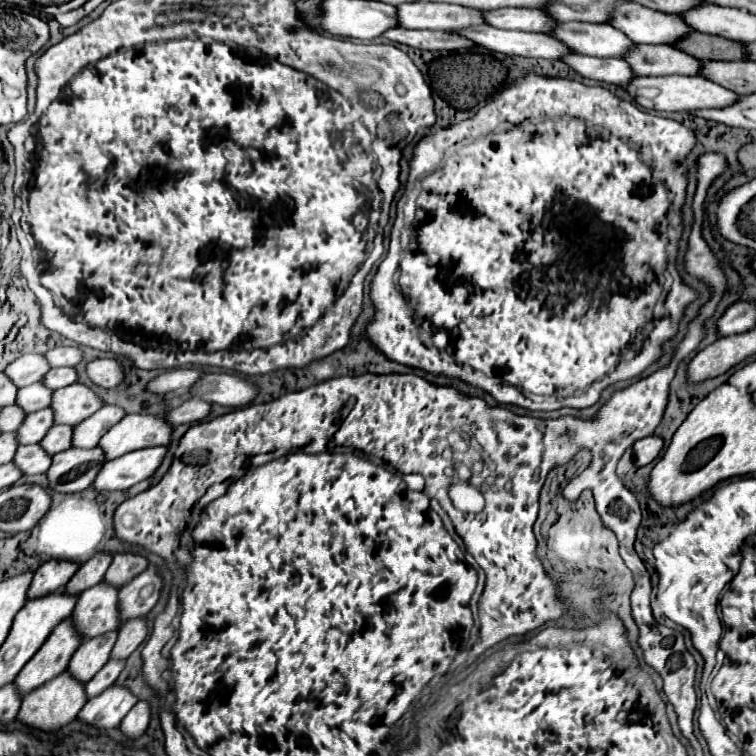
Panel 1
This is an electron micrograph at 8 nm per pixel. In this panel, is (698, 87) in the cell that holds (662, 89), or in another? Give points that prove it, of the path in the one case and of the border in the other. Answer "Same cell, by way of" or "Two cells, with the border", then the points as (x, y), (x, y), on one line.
Same cell, by way of (680, 87)

